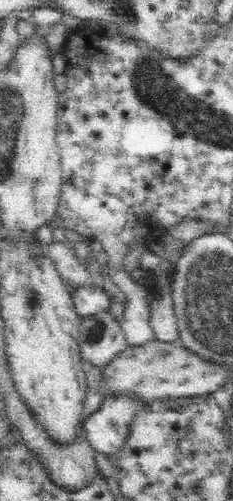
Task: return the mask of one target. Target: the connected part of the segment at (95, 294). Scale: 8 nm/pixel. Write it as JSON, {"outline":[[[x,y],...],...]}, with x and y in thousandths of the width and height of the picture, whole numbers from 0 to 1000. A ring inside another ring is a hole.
{"outline":[[[391,567],[339,571],[330,583],[300,593],[343,639],[494,617],[481,593],[442,575]]]}

